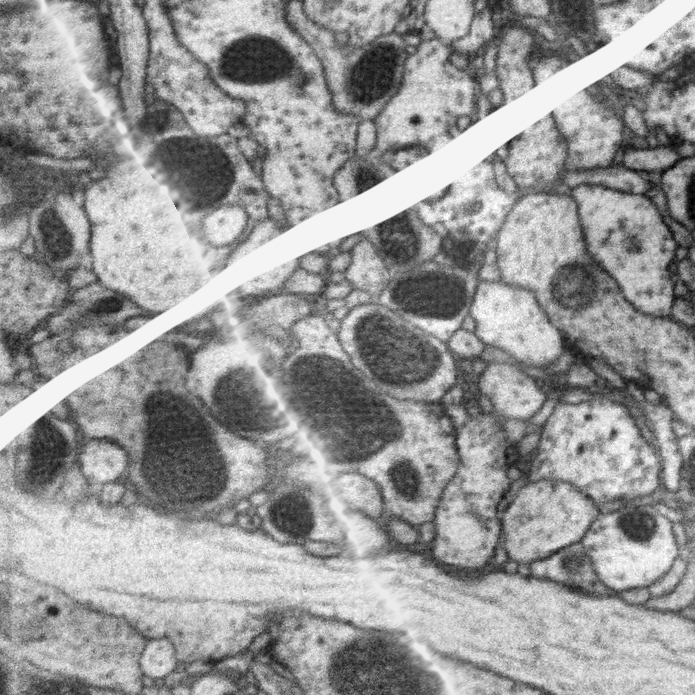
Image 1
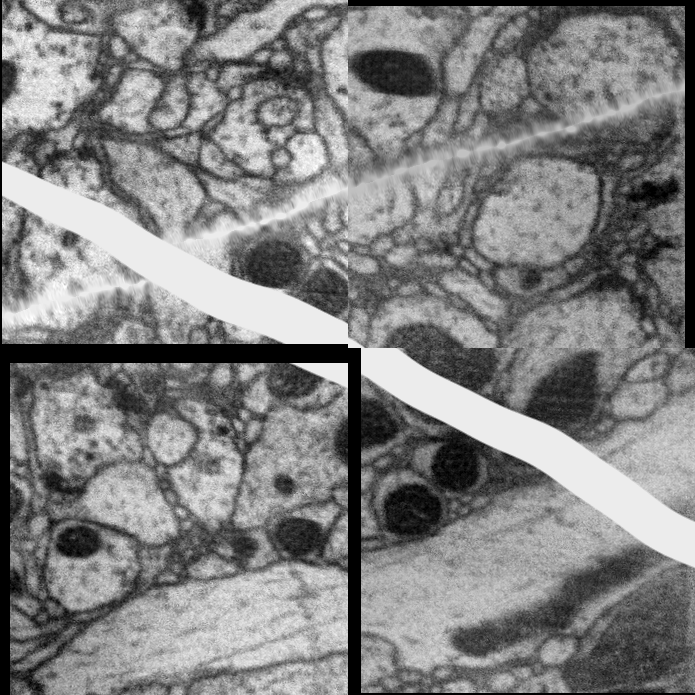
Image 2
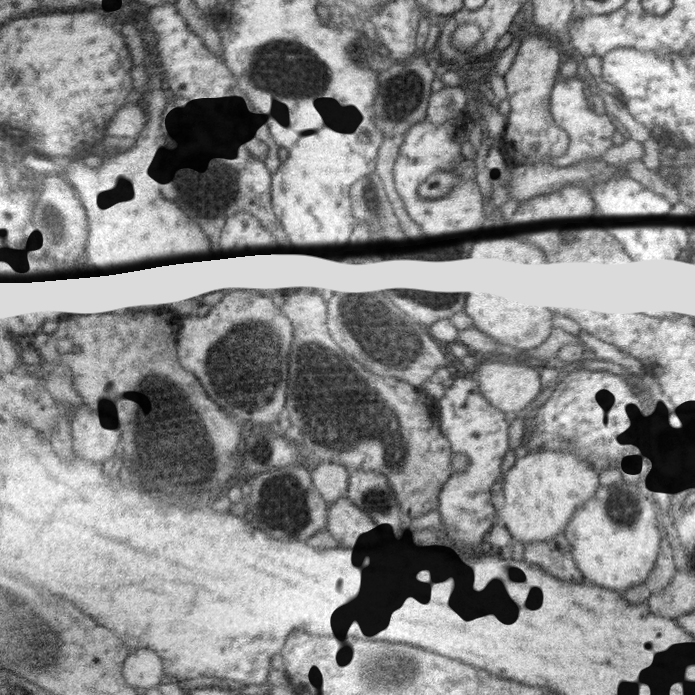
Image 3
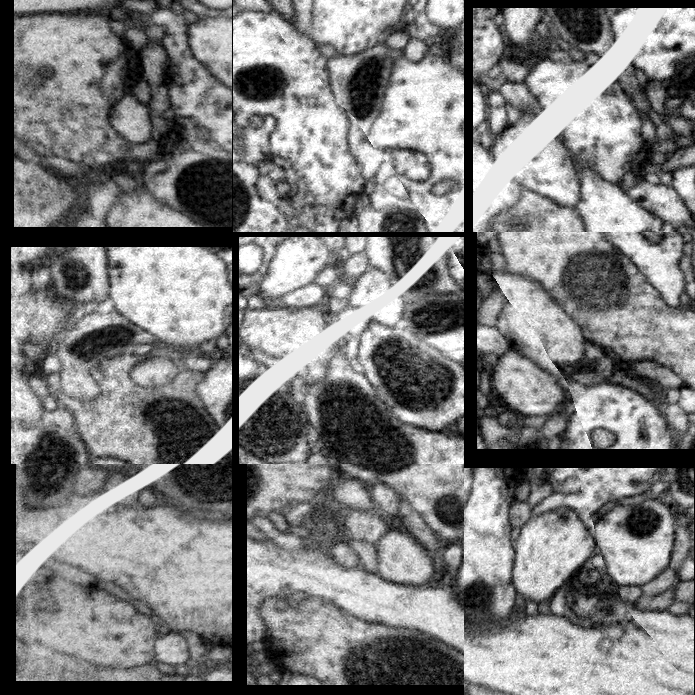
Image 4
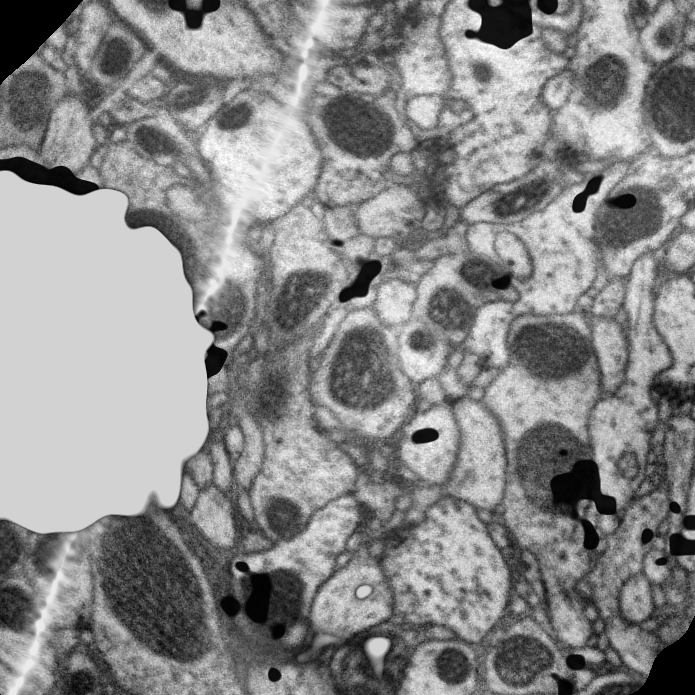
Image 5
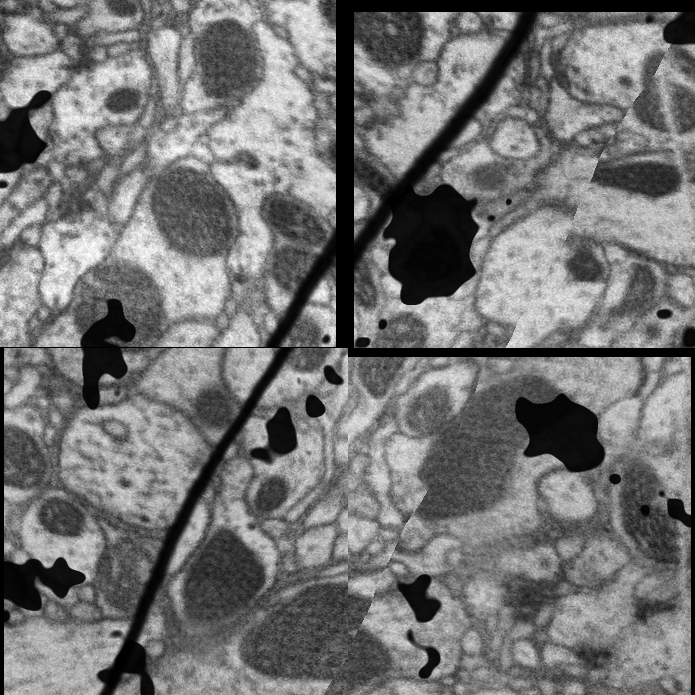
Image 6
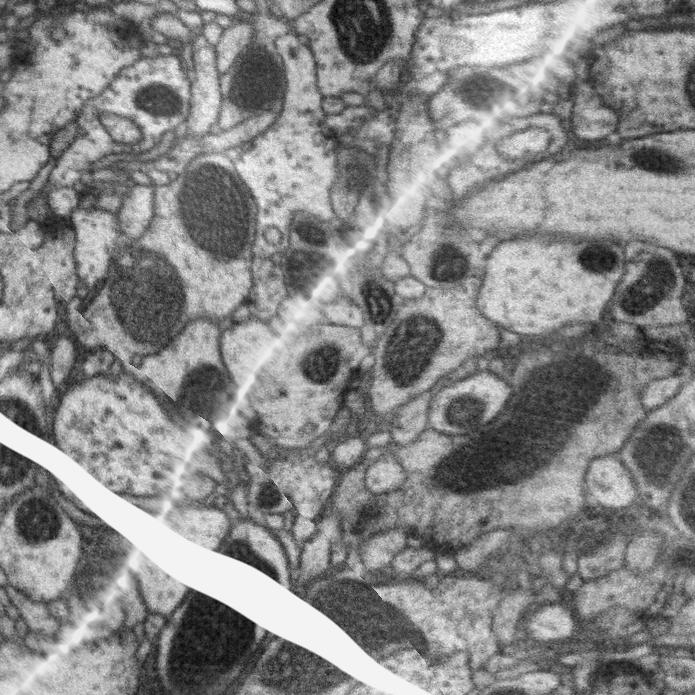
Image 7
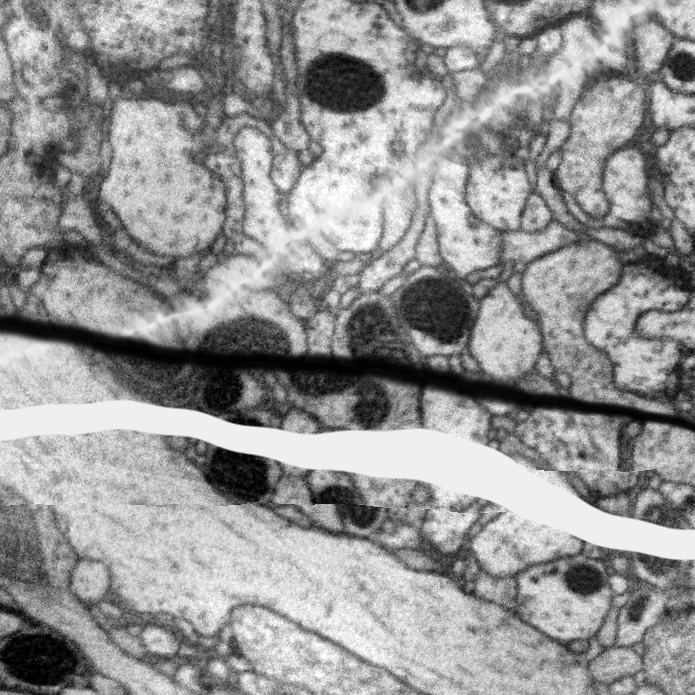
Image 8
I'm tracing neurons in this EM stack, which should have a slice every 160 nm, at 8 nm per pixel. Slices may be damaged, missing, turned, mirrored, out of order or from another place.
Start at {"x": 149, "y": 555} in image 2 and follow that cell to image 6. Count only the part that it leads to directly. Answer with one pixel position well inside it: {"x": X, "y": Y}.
{"x": 134, "y": 577}

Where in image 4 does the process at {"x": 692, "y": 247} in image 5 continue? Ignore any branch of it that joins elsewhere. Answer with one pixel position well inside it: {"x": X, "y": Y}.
{"x": 522, "y": 16}

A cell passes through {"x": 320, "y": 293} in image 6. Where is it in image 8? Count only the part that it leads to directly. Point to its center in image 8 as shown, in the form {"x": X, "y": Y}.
{"x": 400, "y": 216}

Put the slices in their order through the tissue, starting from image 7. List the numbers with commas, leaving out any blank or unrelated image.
7, 6, 5, 4, 1, 3, 8, 2

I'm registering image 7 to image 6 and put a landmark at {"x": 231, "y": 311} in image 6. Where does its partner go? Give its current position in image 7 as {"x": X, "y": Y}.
{"x": 241, "y": 301}

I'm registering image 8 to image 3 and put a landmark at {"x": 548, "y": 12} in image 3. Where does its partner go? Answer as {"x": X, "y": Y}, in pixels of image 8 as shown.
{"x": 629, "y": 72}

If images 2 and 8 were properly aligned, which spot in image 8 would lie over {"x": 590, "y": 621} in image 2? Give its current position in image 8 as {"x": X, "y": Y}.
{"x": 58, "y": 535}

